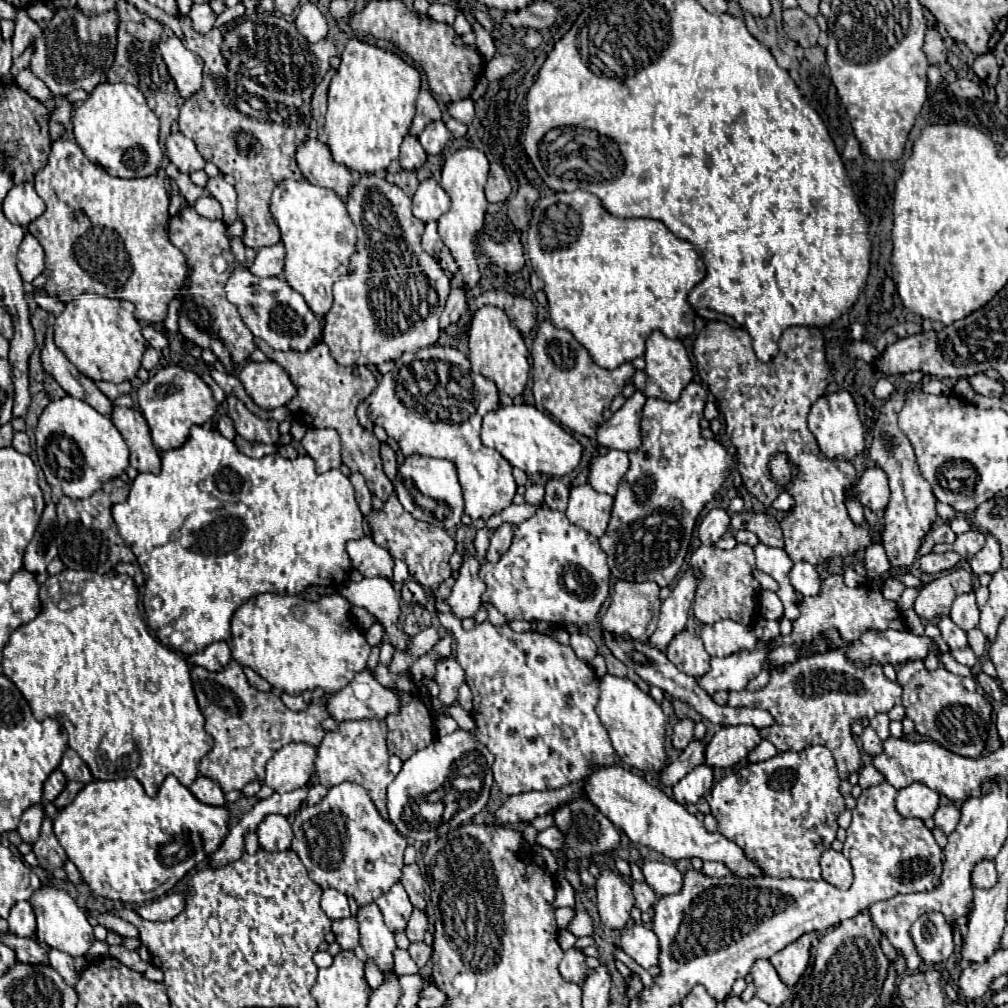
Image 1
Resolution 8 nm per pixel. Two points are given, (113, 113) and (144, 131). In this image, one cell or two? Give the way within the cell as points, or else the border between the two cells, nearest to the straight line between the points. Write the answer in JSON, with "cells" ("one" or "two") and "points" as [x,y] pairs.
{"cells":"one","points":[[128,120]]}

